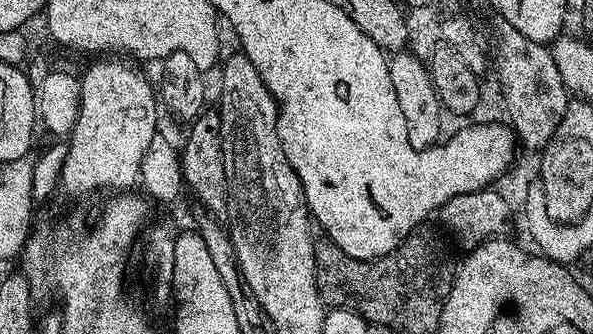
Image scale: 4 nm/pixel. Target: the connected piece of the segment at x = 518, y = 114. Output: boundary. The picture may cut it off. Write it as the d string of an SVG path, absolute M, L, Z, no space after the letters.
M499 20L498 24L498 38L494 41L494 53L492 49L492 57L498 60L498 81L502 84L502 97L507 101L508 104L514 105L514 110L510 113L510 118L508 118L509 124L514 130L514 136L517 140L528 149L535 149L535 151L541 151L545 149L546 145L549 144L550 140L554 135L556 135L556 129L560 127L560 119L564 119L564 111L570 105L572 100L571 94L566 88L564 79L560 79L560 67L556 67L556 63L552 59L550 54L550 49L547 46L541 45L540 43L532 43L532 39L527 39L526 36L520 35L520 31L516 31L516 27L512 27L507 23L507 21Z

